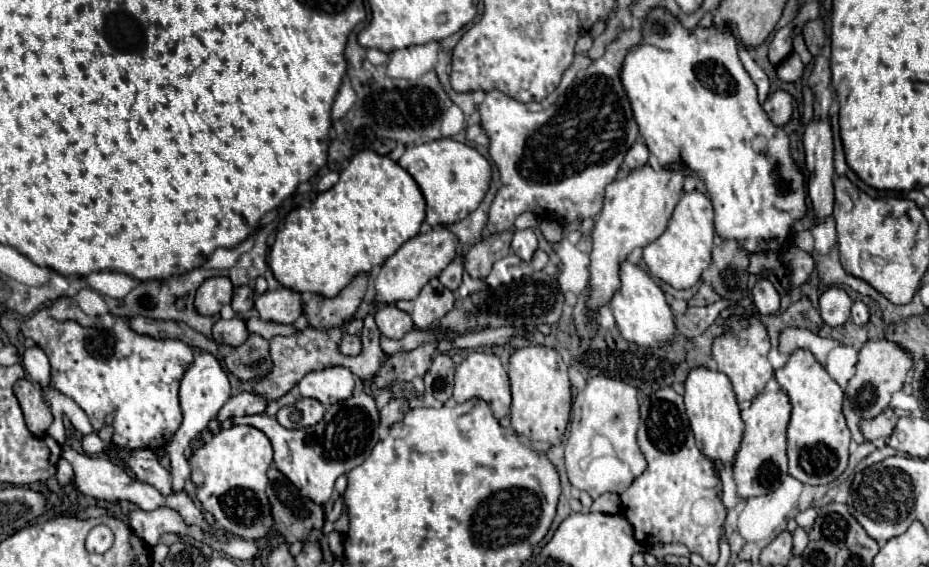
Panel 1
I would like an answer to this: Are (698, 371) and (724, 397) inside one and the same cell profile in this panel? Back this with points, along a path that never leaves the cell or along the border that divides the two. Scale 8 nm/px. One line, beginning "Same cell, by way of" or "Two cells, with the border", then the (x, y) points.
Same cell, by way of (712, 383)

